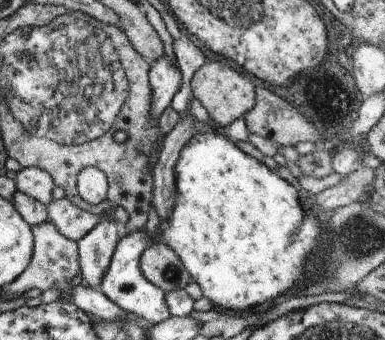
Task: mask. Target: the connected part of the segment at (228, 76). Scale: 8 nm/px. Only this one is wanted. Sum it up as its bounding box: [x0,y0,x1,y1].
[190,59,255,127]

